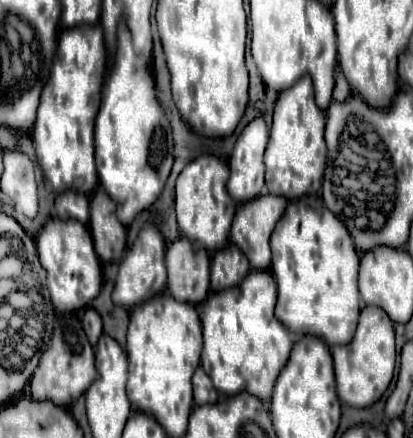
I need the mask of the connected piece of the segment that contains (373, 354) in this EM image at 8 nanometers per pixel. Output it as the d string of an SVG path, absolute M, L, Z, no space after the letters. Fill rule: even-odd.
M365 307L359 315L355 339L349 345L331 349L335 363L337 395L349 407L369 407L381 399L395 373L395 331L387 313L379 307Z

